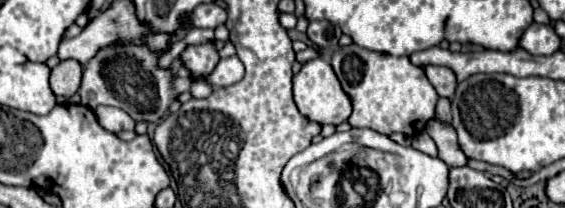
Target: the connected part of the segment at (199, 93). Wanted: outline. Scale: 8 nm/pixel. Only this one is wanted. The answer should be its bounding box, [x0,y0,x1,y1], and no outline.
[189,80,213,98]

